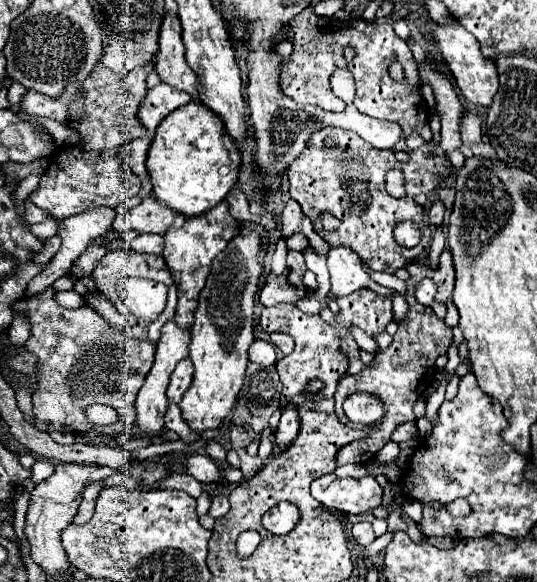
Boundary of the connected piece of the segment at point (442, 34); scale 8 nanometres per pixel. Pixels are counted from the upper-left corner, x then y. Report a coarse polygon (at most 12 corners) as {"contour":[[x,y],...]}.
{"contour":[[461,25],[433,31],[469,103],[489,107],[495,61]]}

